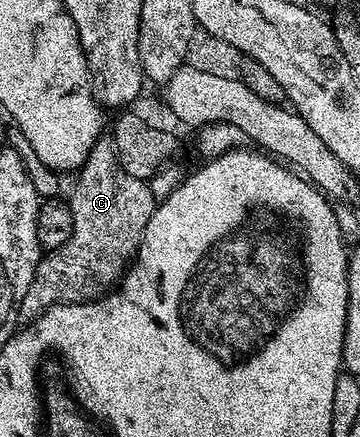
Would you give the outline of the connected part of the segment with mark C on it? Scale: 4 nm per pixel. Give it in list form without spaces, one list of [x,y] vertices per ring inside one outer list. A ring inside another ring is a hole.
[[[100,137],[95,143],[77,177],[75,191],[69,197],[73,236],[65,240],[60,250],[46,251],[40,257],[33,284],[29,284],[19,309],[24,323],[34,322],[43,311],[61,302],[93,302],[108,293],[134,259],[155,211],[157,199],[150,185],[125,172],[110,137]]]

